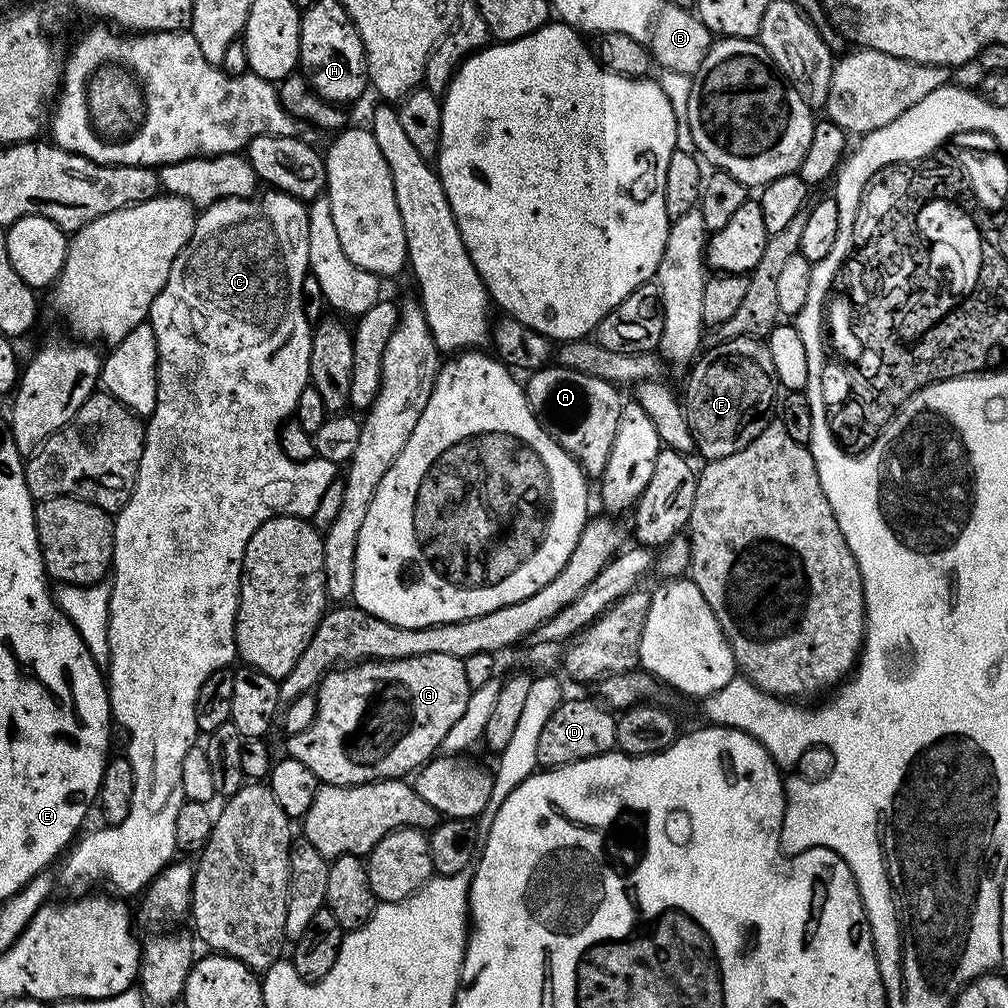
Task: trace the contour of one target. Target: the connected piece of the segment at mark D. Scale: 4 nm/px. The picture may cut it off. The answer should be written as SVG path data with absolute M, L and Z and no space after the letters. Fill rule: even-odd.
M568 698L554 710L554 714L550 714L542 734L538 734L538 765L541 769L551 770L563 764L604 756L616 748L617 717L603 703L593 700Z

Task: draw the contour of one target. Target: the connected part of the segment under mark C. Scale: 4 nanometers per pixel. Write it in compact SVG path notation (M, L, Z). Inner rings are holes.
M275 190L265 191L265 196L255 198L235 196L220 200L209 208L203 209L196 217L196 225L190 234L188 244L180 251L178 258L170 266L170 278L166 286L154 298L148 310L147 323L154 330L154 338L158 338L158 394L156 408L146 420L144 449L142 462L138 466L136 485L132 496L123 508L115 513L114 550L110 569L110 618L108 619L108 637L110 638L110 662L106 669L108 685L108 706L112 710L112 720L120 723L128 731L128 749L126 755L134 770L134 798L130 806L130 814L118 825L105 827L103 831L81 835L71 845L70 851L63 857L64 869L58 872L58 884L72 894L84 894L91 884L105 880L112 888L117 888L119 895L129 898L143 893L144 889L163 868L173 863L178 849L174 842L174 821L178 819L178 810L184 805L182 790L182 758L197 743L198 733L194 706L198 698L198 690L202 690L202 682L210 678L220 668L227 668L237 659L236 639L236 607L240 601L240 571L246 554L246 542L266 522L275 516L302 516L310 518L322 499L322 494L337 479L337 465L319 458L310 460L291 460L280 445L280 430L284 421L295 413L298 394L309 387L308 371L310 370L310 346L312 345L312 329L307 314L302 310L304 301L304 277L309 275L307 238L308 213L305 201L296 200L290 194Z

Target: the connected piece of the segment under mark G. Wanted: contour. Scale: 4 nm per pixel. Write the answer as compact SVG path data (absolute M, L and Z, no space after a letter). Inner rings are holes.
M422 654L401 660L361 660L354 664L337 667L326 673L315 689L316 713L314 714L314 722L310 722L310 726L306 730L302 730L302 734L287 737L287 755L293 760L302 762L302 766L307 766L309 770L314 770L320 784L346 786L347 784L369 784L375 780L394 780L407 777L409 775L407 772L415 773L440 752L440 743L446 738L450 726L454 726L454 722L458 722L458 718L462 718L462 710L466 710L466 702L471 692L472 688L466 682L464 662L454 654Z

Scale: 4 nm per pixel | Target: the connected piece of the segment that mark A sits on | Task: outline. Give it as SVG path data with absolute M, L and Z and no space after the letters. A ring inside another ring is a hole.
M559 366L537 368L527 380L528 404L544 429L580 461L589 477L599 477L606 466L610 446L614 446L614 434L618 434L621 389L602 378L590 378L590 374L578 374L578 370Z

